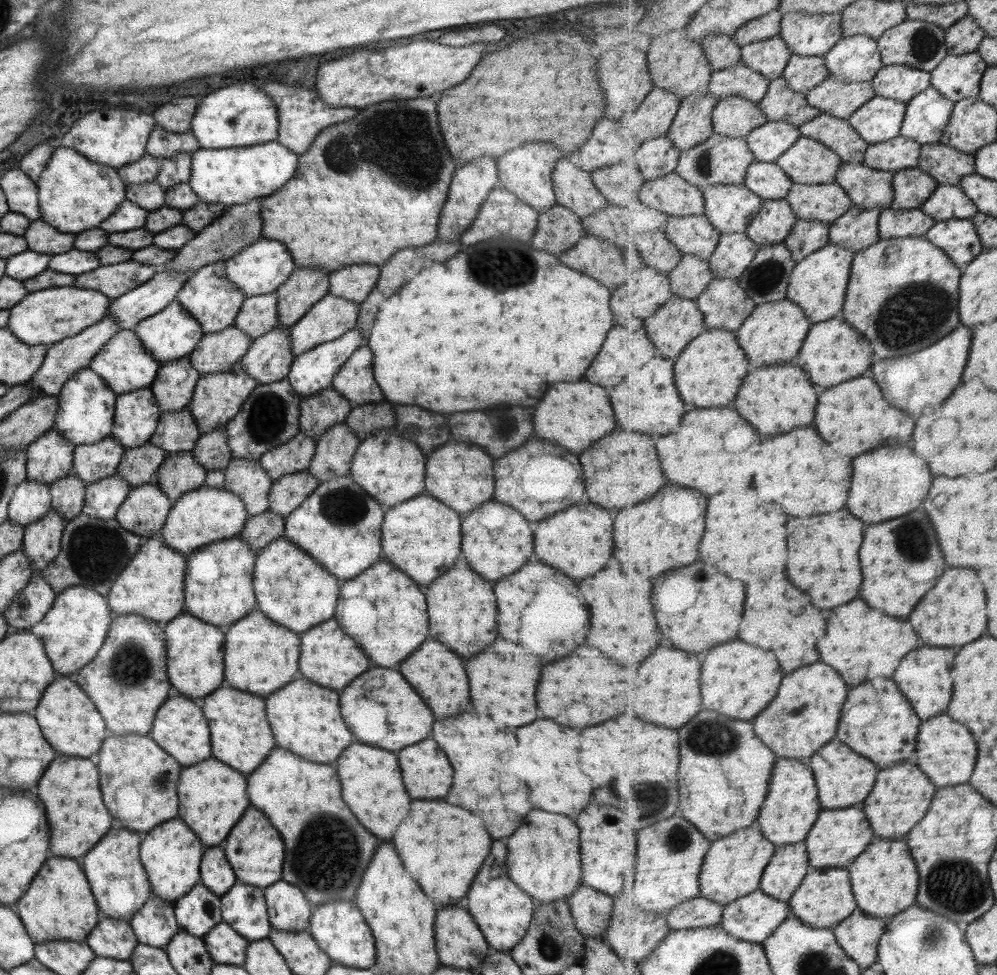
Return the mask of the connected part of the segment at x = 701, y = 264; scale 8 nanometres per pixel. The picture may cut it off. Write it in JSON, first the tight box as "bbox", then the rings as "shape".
{"bbox":[669,254,715,300],"shape":[[[685,254],[682,261],[669,274],[674,296],[697,300],[715,278],[710,261],[694,254]]]}

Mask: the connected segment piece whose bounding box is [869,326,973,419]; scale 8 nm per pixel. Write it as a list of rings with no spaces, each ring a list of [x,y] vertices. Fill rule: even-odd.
[[[959,326],[959,330],[953,330],[951,334],[947,334],[947,338],[939,340],[935,346],[925,348],[919,352],[911,354],[911,356],[903,356],[901,362],[899,358],[891,358],[891,360],[883,360],[883,362],[875,362],[869,374],[881,386],[887,402],[897,406],[905,412],[909,412],[915,419],[923,416],[927,406],[939,406],[943,404],[953,390],[962,384],[965,366],[969,362],[969,352],[971,352],[971,342],[973,340],[973,332],[967,326]]]

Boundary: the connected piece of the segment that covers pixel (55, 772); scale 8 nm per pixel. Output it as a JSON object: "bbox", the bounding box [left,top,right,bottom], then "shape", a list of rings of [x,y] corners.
{"bbox":[37,754,111,859],"shape":[[[57,754],[37,784],[37,798],[43,804],[47,816],[51,856],[69,859],[83,856],[111,826],[111,816],[105,810],[99,794],[97,770],[89,760]]]}

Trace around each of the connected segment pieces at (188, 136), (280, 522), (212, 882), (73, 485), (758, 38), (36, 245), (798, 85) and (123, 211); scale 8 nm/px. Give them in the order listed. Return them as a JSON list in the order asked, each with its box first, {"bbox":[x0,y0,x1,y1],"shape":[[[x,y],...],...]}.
[{"bbox":[145,124,199,160],"shape":[[[155,124],[149,133],[145,150],[151,156],[161,160],[178,152],[193,153],[199,148],[197,139],[191,132],[172,133]]]},{"bbox":[237,511,284,554],"shape":[[[263,511],[249,516],[237,537],[257,554],[271,541],[284,536],[284,519],[274,512]]]},{"bbox":[199,848,238,897],"shape":[[[204,848],[199,864],[199,883],[213,895],[220,897],[238,881],[225,859],[222,848]]]},{"bbox":[49,474,85,521],"shape":[[[72,474],[58,478],[49,484],[50,509],[63,520],[70,521],[81,513],[85,488],[84,482]]]},{"bbox":[734,10,783,47],"shape":[[[779,10],[771,11],[762,17],[747,22],[746,25],[739,28],[734,35],[734,39],[744,47],[753,42],[761,42],[768,38],[773,38],[780,34],[783,15]]]},{"bbox":[22,218,74,256],"shape":[[[41,218],[30,221],[22,237],[27,244],[27,250],[49,256],[65,253],[74,244],[73,234],[60,233]]]},{"bbox":[783,55,830,93],"shape":[[[792,55],[783,78],[789,86],[801,93],[809,93],[829,77],[830,70],[826,65],[826,57]]]},{"bbox":[99,199,148,234],"shape":[[[125,199],[114,211],[99,224],[107,234],[141,228],[144,226],[148,211]]]}]

